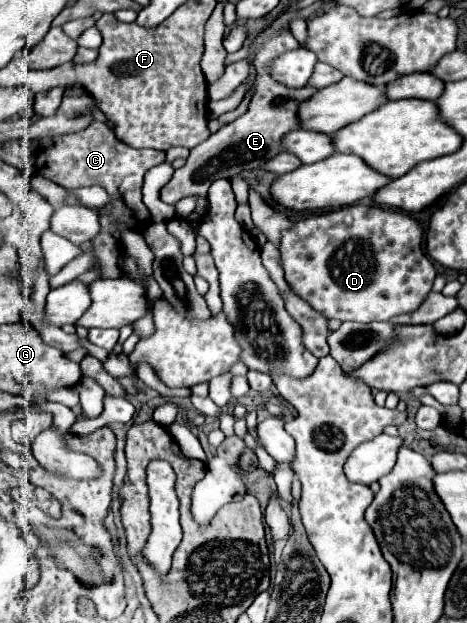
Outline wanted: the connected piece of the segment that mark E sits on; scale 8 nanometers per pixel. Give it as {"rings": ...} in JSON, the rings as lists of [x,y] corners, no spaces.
{"rings":[[[257,76],[255,94],[251,98],[249,110],[233,120],[231,124],[223,126],[219,132],[211,134],[205,142],[191,148],[191,154],[183,168],[175,170],[173,178],[161,188],[161,200],[165,204],[177,204],[185,196],[205,196],[211,182],[217,178],[229,178],[241,174],[245,170],[261,168],[269,158],[283,152],[283,136],[291,130],[299,128],[299,104],[309,100],[317,88],[303,86],[303,88],[287,88],[275,82],[271,76],[261,78]]]}

